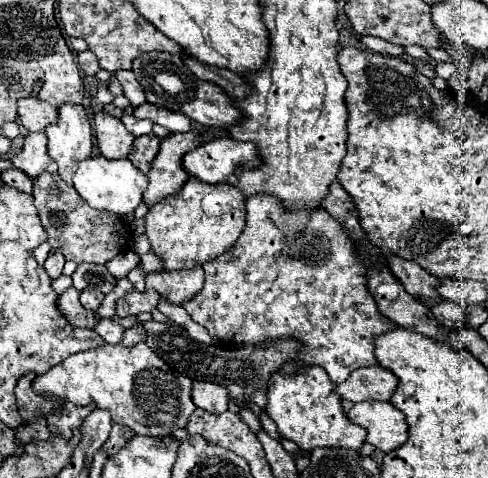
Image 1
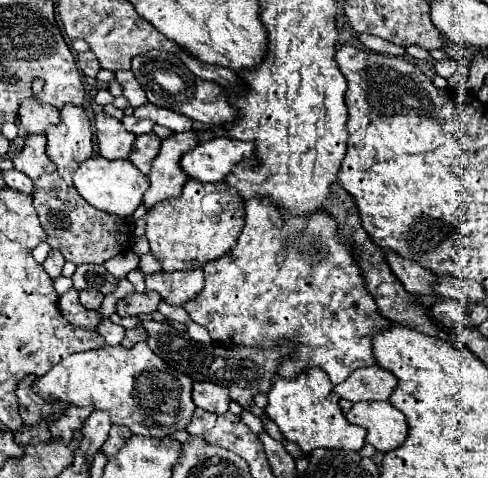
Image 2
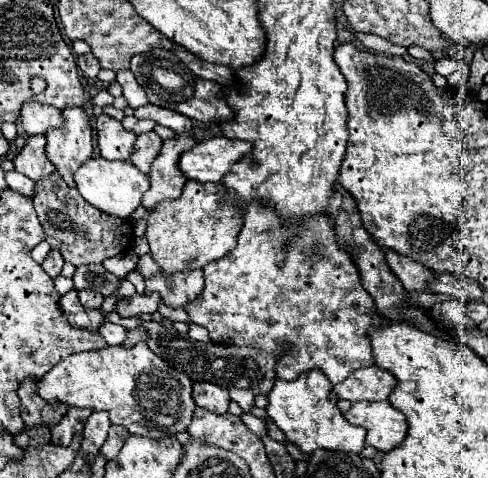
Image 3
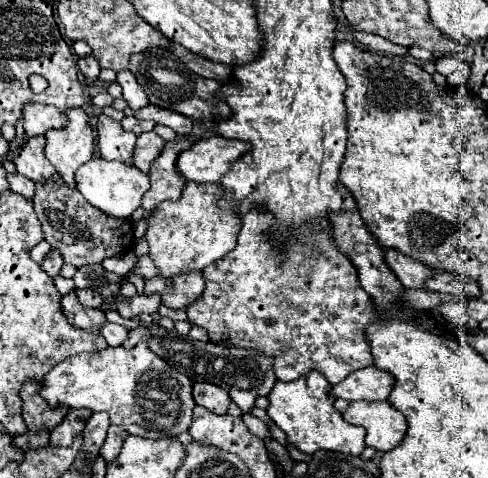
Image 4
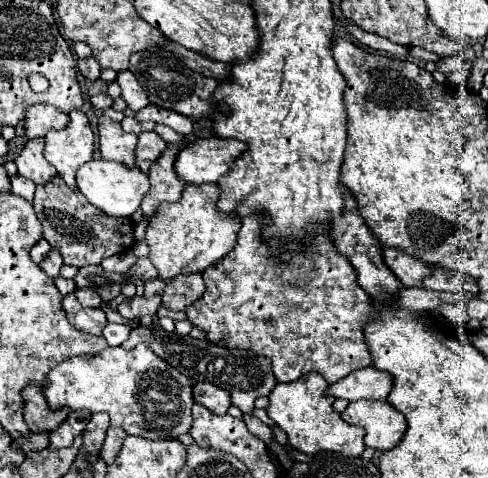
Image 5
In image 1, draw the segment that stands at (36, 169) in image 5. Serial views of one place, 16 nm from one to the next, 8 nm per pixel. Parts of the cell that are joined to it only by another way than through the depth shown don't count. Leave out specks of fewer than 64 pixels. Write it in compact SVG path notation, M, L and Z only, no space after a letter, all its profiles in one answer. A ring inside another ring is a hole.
M32 132L24 140L22 152L12 158L14 168L28 174L32 180L44 172L56 172L56 164L46 154L46 134L44 132Z

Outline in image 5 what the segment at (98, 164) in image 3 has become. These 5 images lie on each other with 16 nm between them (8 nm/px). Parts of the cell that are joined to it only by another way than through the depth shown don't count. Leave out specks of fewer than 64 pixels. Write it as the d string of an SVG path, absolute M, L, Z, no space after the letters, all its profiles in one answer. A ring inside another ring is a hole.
M102 158L90 160L80 166L76 172L76 184L78 184L78 190L88 198L90 204L98 206L104 214L108 214L112 218L132 216L140 208L140 202L150 188L148 176L144 172L140 172L136 168L128 168L124 164L108 162Z

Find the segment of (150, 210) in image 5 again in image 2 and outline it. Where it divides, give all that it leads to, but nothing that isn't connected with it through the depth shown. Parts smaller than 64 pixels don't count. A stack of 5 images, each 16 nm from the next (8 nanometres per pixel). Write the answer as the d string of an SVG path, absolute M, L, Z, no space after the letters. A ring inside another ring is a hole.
M194 132L174 134L172 138L162 142L162 150L156 156L156 160L152 162L152 170L148 174L150 188L144 192L144 200L142 200L142 204L148 210L154 208L154 204L158 204L162 200L180 196L180 192L188 180L180 172L180 156L196 144L198 144L198 140L196 140Z

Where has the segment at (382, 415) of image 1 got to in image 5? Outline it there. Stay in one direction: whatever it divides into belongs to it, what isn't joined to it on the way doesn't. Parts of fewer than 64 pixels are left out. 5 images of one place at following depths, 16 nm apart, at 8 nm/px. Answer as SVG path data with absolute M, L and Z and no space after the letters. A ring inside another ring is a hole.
M386 400L350 402L340 418L366 430L364 446L374 450L394 448L406 432L406 418Z

